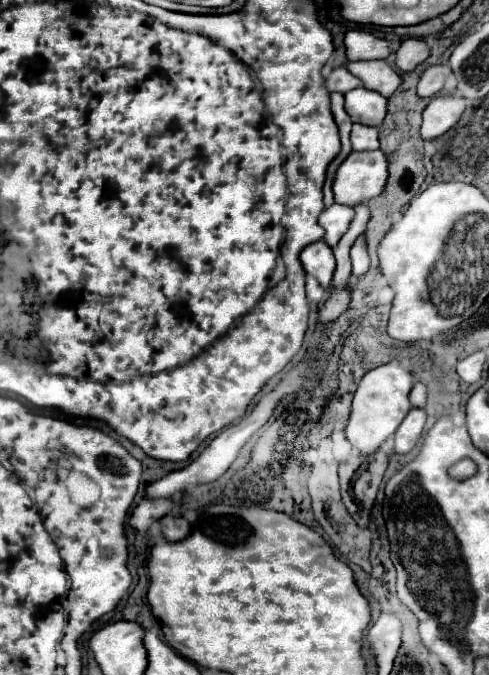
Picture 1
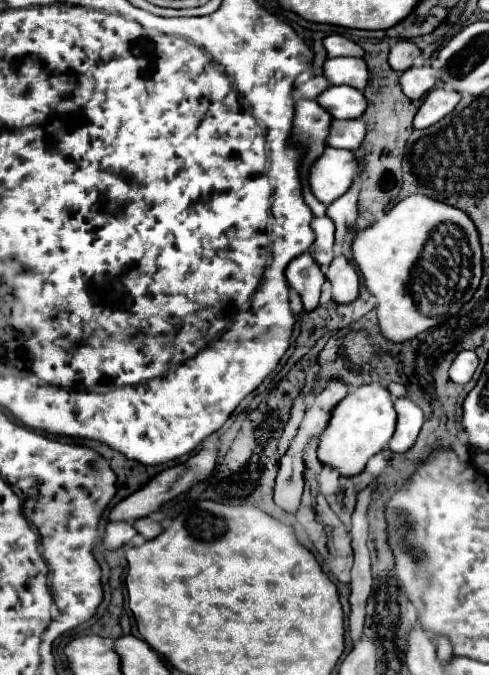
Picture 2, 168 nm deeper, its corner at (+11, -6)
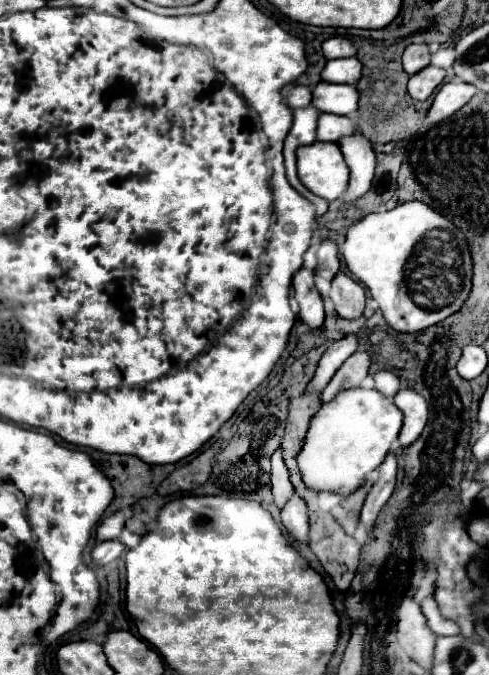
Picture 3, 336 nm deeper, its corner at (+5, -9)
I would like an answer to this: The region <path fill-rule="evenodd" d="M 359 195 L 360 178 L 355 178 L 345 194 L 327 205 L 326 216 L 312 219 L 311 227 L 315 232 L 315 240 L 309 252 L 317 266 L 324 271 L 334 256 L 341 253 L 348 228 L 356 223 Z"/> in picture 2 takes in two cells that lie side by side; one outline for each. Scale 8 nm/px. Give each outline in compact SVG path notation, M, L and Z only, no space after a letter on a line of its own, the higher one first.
M355 178L345 194L327 205L326 216L335 224L334 236L335 255L341 253L341 246L346 237L348 228L356 223L358 218L358 198L360 195L360 178Z
M327 216L313 218L311 227L315 232L315 240L311 244L309 252L317 262L317 266L320 266L325 271L335 256L334 236L336 227Z

